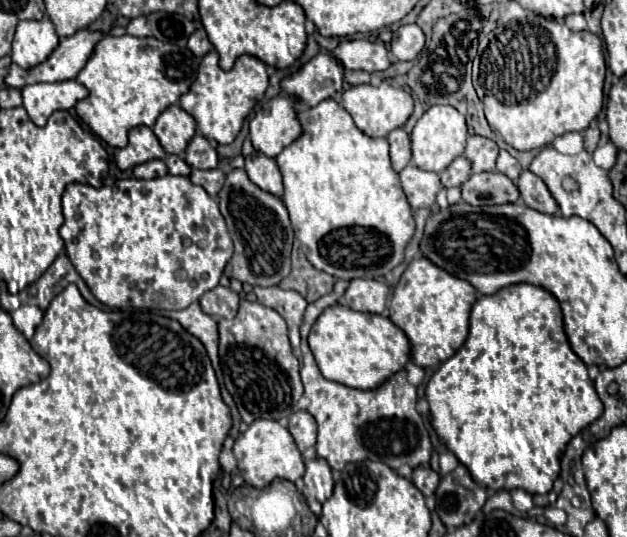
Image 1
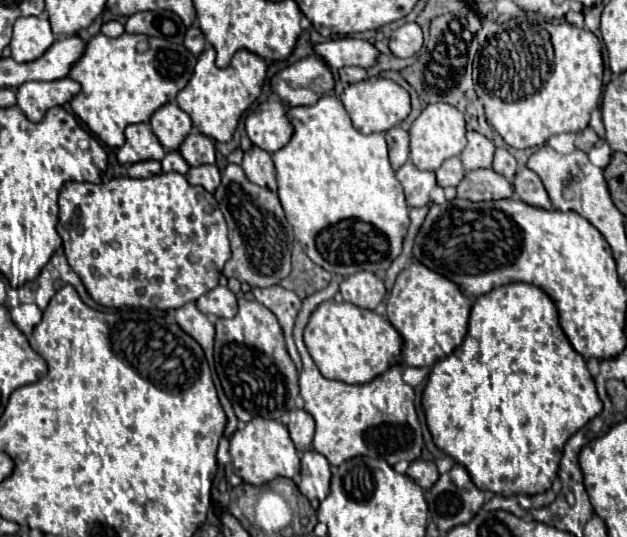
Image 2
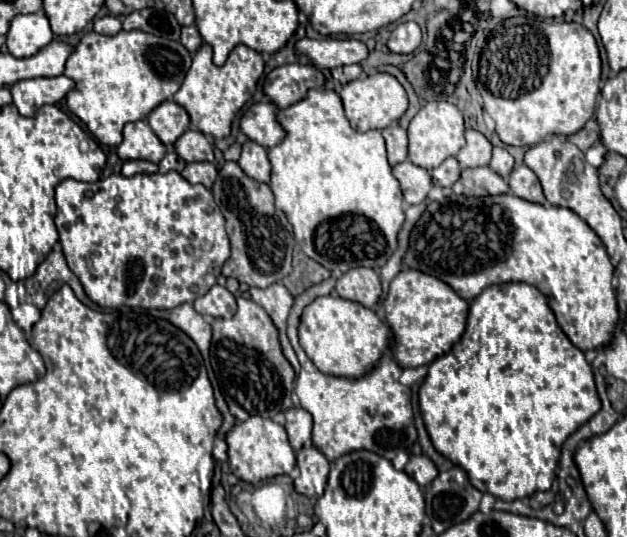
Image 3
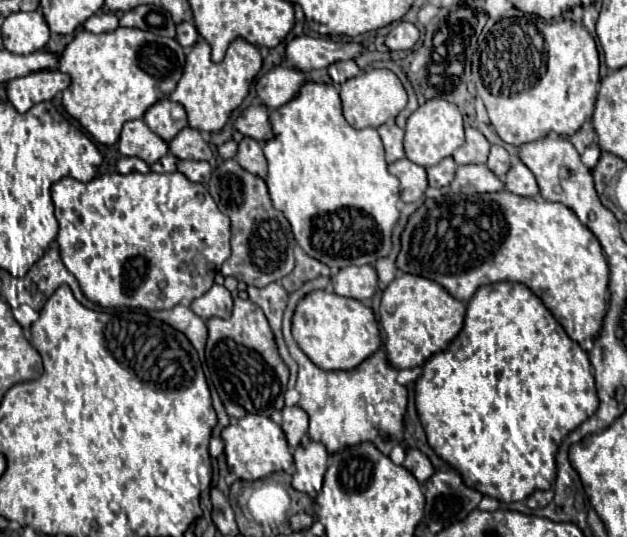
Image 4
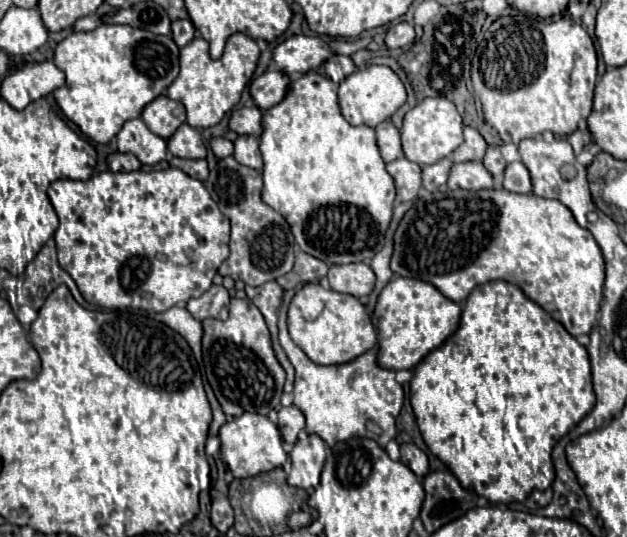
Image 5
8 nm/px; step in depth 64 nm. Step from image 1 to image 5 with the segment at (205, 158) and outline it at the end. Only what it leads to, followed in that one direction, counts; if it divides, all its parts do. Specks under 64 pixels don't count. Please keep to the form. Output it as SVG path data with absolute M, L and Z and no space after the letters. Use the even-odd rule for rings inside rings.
M182 124L170 138L168 138L168 150L172 156L178 158L206 158L208 148L200 136L200 132L188 124Z

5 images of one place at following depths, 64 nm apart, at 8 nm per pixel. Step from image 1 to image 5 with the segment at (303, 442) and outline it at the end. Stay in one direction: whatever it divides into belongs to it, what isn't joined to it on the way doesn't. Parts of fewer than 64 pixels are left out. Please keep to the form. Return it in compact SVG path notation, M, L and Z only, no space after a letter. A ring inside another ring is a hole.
M296 406L278 410L278 428L288 444L296 444L298 434L304 430L304 426L306 426L306 418Z

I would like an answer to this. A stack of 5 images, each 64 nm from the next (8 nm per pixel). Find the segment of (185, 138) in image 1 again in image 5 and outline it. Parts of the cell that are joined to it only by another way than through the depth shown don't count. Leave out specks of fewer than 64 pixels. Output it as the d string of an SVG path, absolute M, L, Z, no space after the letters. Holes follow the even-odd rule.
M160 96L144 108L142 120L154 134L168 140L186 122L186 110L180 102L174 102L168 96Z

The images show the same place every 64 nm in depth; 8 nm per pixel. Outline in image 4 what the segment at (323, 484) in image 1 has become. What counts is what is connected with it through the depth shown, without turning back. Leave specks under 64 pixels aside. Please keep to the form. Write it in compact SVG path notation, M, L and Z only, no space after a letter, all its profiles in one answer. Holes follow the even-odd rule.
M304 440L294 450L294 466L296 474L292 478L292 488L314 498L322 490L324 474L328 468L328 454L324 446L320 446L320 442Z

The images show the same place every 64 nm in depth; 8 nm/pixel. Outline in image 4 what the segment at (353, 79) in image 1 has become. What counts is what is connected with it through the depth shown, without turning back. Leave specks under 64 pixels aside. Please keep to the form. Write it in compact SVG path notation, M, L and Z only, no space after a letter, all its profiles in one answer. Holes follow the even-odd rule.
M348 60L348 62L338 62L338 64L330 65L328 74L334 83L342 84L354 76L360 74L360 68L356 66L356 62Z

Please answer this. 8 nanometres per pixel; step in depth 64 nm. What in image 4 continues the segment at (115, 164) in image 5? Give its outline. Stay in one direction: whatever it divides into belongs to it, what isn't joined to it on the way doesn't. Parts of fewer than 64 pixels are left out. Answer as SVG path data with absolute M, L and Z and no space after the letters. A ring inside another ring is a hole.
M120 158L116 168L118 168L120 174L130 174L130 172L146 174L146 172L150 172L150 166L144 160L140 160L140 158Z

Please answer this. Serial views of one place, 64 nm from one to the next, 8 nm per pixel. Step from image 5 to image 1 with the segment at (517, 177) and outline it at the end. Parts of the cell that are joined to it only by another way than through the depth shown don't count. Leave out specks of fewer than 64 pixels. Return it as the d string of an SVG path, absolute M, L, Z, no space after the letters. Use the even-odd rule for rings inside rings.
M524 170L520 174L518 190L520 190L520 198L526 206L530 206L542 214L550 214L550 216L558 214L556 200L552 198L548 186L544 186L544 182L540 182L540 178L536 178L536 174L532 174L530 170Z

